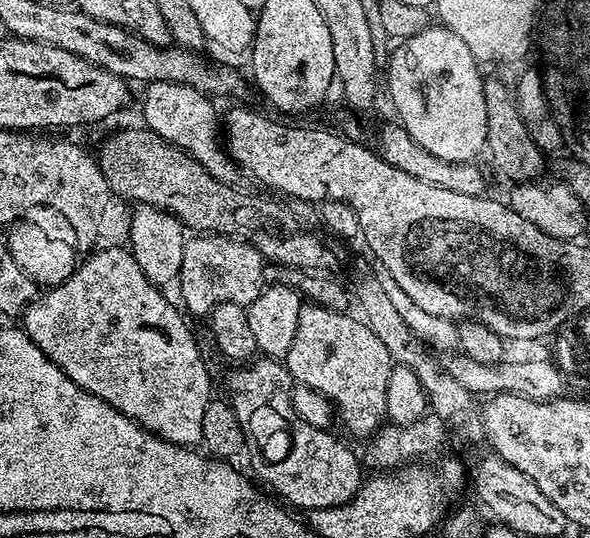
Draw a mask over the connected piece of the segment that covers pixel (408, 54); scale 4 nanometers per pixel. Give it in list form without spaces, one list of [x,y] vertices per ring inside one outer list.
[[[429,25],[395,44],[388,59],[388,95],[400,114],[399,122],[422,149],[434,153],[451,163],[467,163],[474,160],[486,144],[486,97],[484,96],[485,76],[480,75],[477,56],[472,54],[470,45],[448,27]]]

